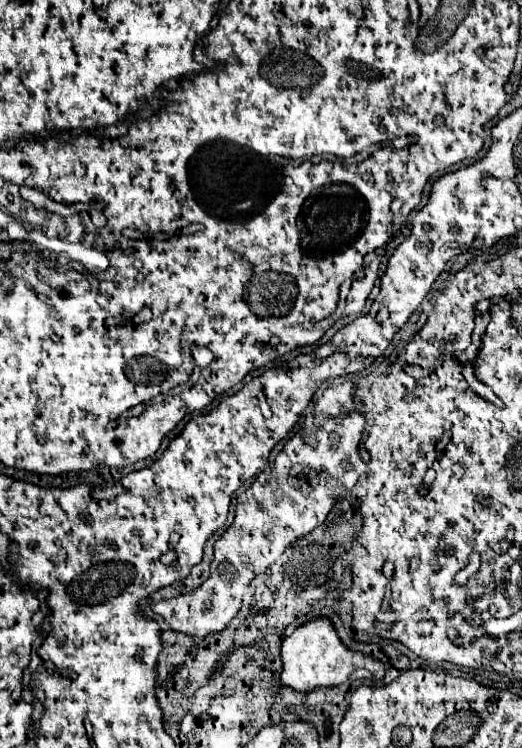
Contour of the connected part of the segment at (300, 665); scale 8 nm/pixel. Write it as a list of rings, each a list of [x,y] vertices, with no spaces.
[[[325,616],[297,626],[295,632],[283,640],[281,660],[283,660],[281,682],[299,692],[313,690],[315,686],[337,686],[361,678],[381,680],[385,674],[385,666],[381,660],[365,656],[363,652],[349,650],[337,636],[333,622]]]

